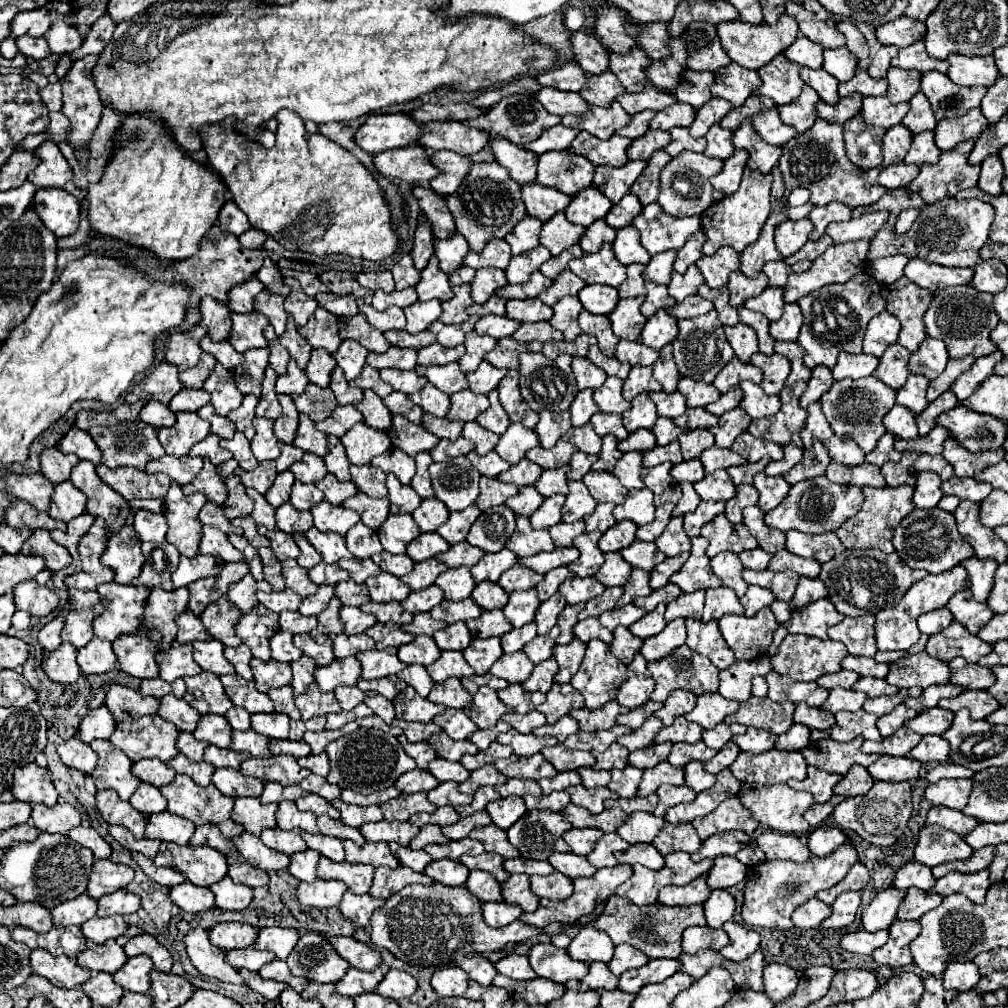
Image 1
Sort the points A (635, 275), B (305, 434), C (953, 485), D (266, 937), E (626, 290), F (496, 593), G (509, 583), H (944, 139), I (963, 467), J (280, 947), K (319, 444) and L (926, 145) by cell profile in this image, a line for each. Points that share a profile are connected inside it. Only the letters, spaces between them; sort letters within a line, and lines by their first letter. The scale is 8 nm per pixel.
A E
B K
C
D J
F
G
H
I
L

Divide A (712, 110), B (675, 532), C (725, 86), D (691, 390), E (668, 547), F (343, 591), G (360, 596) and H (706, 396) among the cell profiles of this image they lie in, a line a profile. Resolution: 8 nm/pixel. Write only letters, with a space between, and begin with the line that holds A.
A
B E
C
D H
F G

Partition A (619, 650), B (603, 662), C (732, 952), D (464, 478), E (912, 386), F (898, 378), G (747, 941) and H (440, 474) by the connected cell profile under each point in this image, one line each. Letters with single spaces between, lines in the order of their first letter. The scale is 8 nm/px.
A
B
C G
D H
E
F

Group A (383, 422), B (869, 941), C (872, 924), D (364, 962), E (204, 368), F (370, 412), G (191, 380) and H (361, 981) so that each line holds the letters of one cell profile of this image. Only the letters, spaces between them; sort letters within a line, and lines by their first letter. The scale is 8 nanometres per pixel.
A F
B
C
D
E G
H

